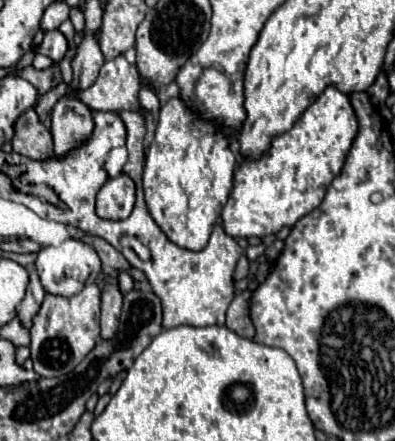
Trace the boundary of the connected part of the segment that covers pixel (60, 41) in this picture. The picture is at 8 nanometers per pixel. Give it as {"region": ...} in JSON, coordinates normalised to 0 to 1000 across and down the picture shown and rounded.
{"region":[[[149,68],[119,73],[114,86],[109,86],[109,100],[94,109],[94,118],[124,127],[134,141],[149,141],[165,127],[165,118],[170,118],[170,86],[165,86],[165,77],[149,73]]]}

